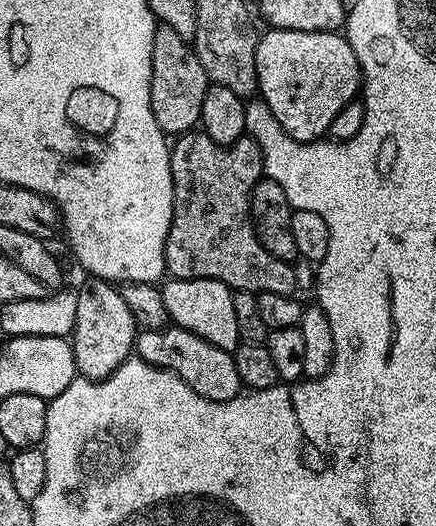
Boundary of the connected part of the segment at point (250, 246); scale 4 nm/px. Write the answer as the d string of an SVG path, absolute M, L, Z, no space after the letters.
M193 129L179 136L171 144L170 150L174 205L164 246L167 274L172 274L176 279L217 279L217 284L230 287L233 291L292 295L297 290L293 264L266 253L266 249L254 233L248 213L250 193L264 175L262 151L258 149L256 142L245 137L234 141L228 147L223 147L204 134L203 130Z

